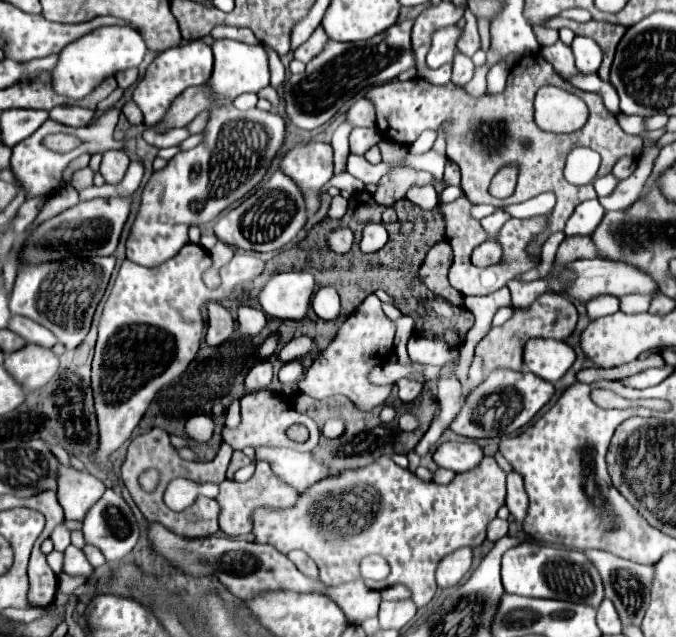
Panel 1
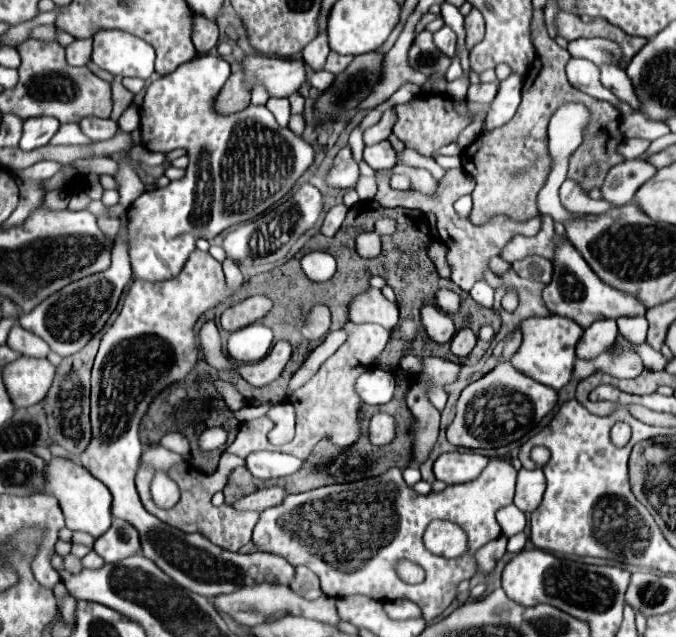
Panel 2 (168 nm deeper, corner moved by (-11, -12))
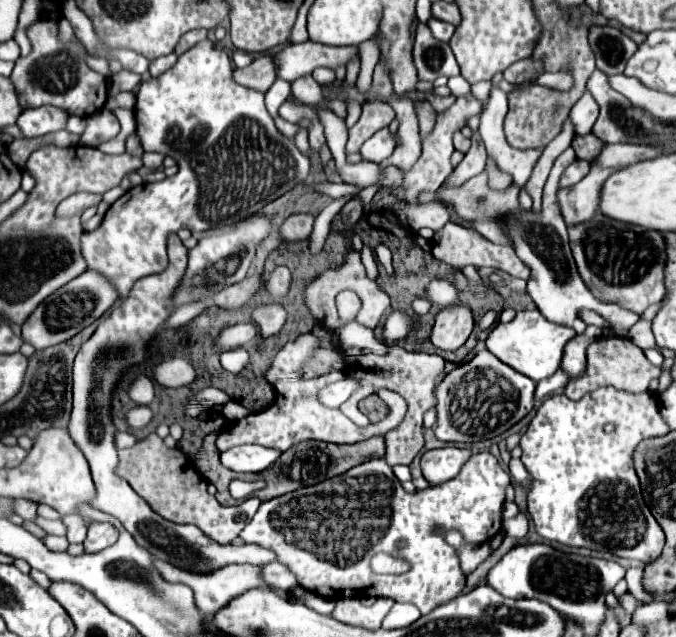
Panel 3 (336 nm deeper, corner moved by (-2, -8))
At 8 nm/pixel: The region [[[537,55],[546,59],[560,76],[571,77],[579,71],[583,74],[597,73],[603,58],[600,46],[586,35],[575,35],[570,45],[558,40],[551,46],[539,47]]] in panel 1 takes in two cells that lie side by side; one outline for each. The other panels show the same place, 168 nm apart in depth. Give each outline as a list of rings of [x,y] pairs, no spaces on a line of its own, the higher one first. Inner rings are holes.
[[[575,35],[573,42],[570,43],[570,49],[575,58],[576,69],[583,74],[597,73],[600,67],[603,52],[596,41],[586,35]]]
[[[558,40],[558,42],[552,44],[551,46],[539,47],[537,55],[542,56],[546,59],[553,70],[556,71],[560,76],[573,76],[575,73],[579,72],[575,66],[575,58],[570,49],[570,45],[564,44]]]

